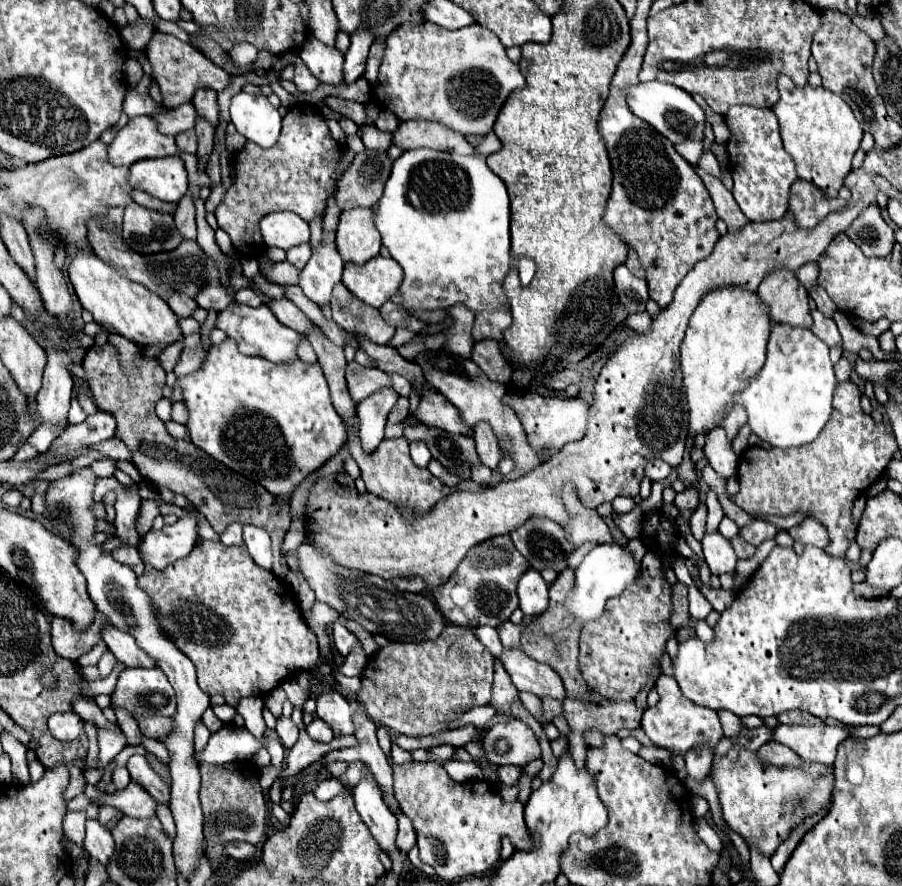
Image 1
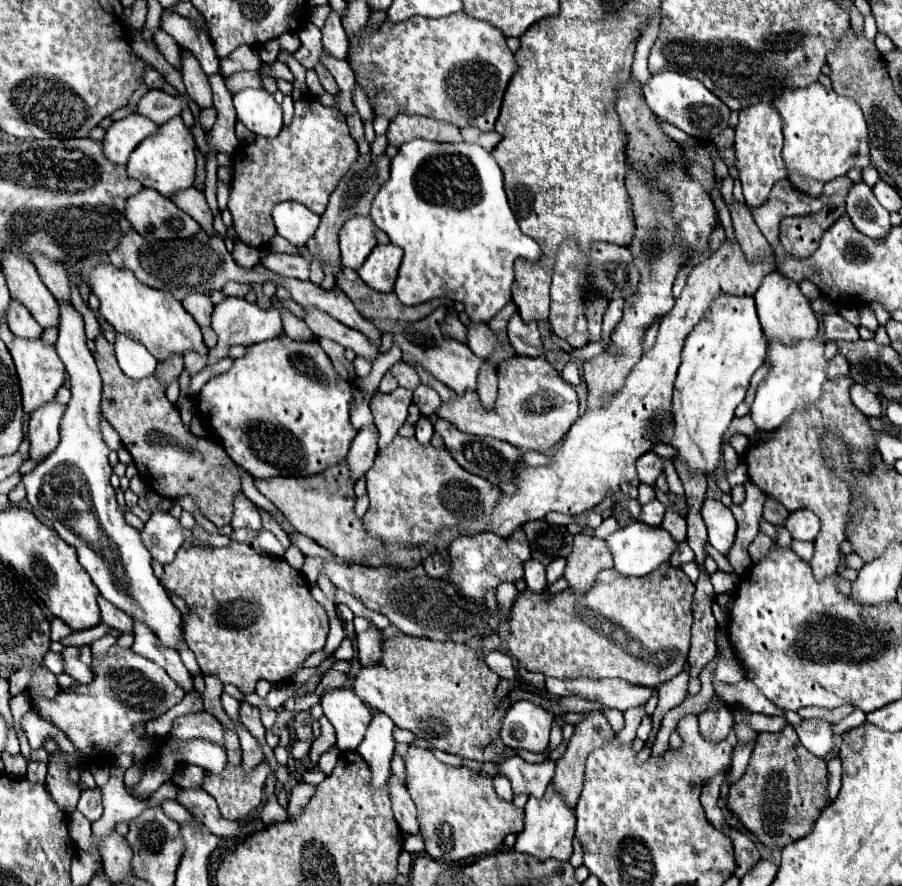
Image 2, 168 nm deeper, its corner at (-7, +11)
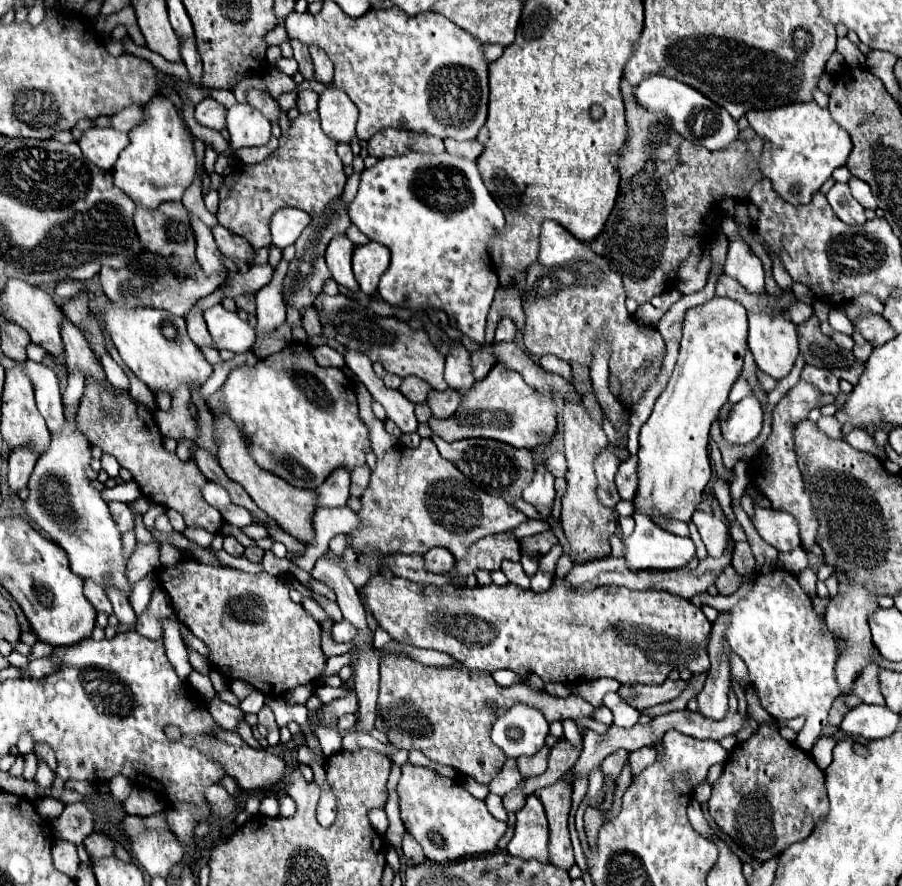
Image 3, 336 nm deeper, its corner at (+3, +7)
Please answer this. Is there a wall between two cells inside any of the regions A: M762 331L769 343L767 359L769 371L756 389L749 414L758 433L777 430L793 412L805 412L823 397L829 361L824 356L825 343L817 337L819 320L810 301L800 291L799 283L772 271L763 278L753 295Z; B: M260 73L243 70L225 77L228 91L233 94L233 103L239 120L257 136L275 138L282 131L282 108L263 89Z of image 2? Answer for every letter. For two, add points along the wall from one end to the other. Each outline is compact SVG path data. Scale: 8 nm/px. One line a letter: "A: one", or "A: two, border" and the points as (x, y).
A: two, border (816, 337), (801, 339), (790, 346), (777, 340), (772, 340), (769, 343)
B: two, border (262, 89), (259, 87), (245, 87), (233, 95)

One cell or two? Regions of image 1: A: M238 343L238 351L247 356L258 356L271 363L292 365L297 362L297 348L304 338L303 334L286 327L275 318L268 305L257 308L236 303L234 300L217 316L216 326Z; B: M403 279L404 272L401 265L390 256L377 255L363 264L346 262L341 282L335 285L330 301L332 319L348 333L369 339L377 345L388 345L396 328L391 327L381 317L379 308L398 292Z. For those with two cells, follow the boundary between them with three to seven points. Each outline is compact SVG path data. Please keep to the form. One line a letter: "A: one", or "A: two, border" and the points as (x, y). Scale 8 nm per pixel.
A: one
B: two, border (341, 281), (359, 299), (378, 308)

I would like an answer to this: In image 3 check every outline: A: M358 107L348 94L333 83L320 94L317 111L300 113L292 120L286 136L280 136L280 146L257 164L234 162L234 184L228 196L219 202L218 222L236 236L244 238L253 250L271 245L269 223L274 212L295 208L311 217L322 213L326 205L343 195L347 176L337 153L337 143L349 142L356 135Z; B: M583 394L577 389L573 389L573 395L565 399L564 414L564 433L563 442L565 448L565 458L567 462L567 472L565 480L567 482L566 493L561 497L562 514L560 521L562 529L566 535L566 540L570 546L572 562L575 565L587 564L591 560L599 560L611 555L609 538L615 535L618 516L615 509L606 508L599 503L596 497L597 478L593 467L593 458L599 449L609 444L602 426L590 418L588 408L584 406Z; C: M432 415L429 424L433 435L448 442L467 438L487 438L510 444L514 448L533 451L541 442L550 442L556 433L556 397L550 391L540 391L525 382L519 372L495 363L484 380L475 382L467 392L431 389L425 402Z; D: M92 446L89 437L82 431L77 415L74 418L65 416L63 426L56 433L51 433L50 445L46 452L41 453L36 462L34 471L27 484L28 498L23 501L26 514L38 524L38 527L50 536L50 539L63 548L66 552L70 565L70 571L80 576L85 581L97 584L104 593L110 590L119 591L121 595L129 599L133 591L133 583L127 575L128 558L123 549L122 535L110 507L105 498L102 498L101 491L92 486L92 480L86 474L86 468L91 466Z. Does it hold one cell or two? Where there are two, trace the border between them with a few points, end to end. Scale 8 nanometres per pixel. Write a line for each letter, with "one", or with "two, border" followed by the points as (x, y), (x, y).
A: two, border (317, 110), (320, 126), (336, 143)
B: one
C: two, border (461, 393), (459, 405), (450, 415), (445, 417), (433, 415)
D: one

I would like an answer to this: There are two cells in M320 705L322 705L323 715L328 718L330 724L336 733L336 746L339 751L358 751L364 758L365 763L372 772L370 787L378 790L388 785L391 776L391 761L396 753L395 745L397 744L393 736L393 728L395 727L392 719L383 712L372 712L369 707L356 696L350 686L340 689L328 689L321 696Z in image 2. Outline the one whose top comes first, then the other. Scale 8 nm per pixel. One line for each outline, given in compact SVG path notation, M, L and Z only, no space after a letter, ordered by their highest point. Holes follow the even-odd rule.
M350 686L326 690L319 704L335 730L337 749L357 751L372 720L372 710Z
M373 712L372 720L364 739L360 742L357 751L364 758L365 763L372 772L370 787L378 790L388 785L391 776L391 761L396 753L395 745L397 744L393 736L393 728L395 727L392 719L383 712Z

